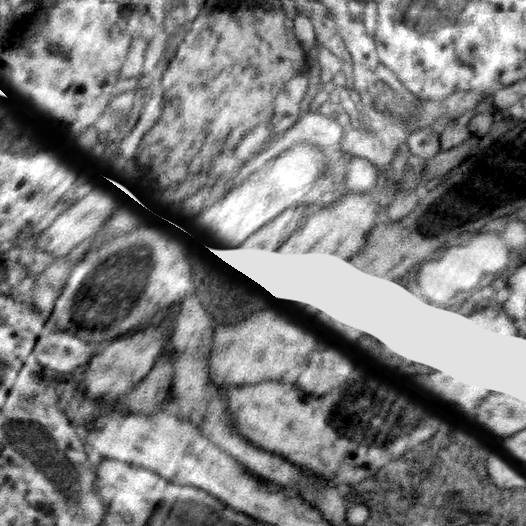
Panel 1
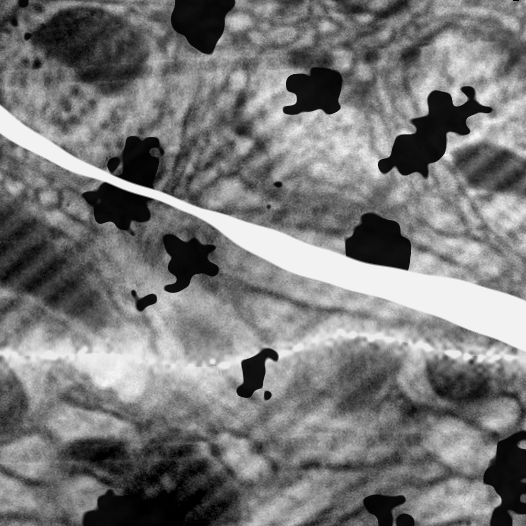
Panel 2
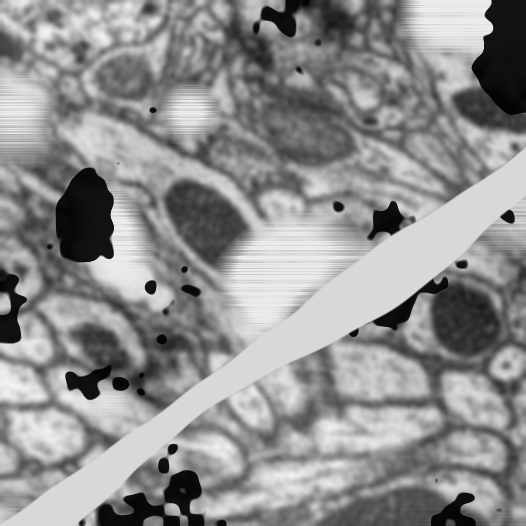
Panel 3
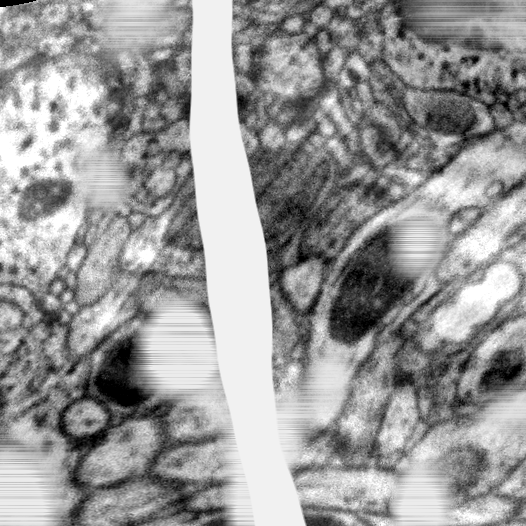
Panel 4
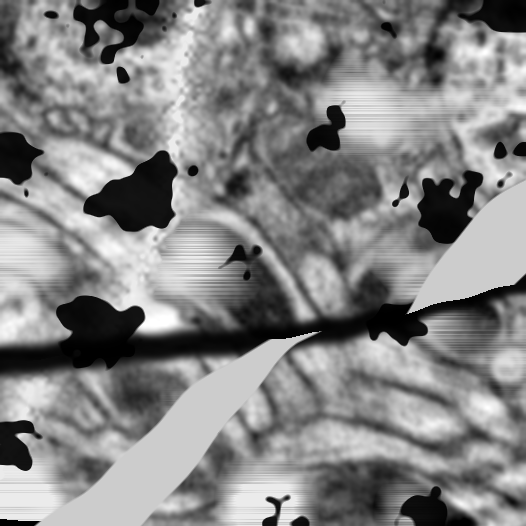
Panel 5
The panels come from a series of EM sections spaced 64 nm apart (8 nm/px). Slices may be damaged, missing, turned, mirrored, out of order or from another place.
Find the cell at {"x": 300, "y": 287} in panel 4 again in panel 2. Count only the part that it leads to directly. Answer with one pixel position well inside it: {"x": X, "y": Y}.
{"x": 276, "y": 316}

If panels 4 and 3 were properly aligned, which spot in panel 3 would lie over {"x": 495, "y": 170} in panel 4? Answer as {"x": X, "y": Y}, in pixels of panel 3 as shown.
{"x": 100, "y": 145}

